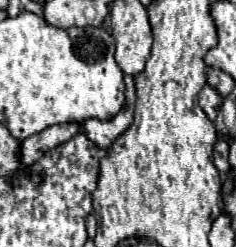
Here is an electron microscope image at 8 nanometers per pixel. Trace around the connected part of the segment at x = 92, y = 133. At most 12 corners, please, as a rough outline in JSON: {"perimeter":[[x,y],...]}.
{"perimeter":[[124,76],[126,104],[114,120],[86,120],[82,132],[110,148],[134,122],[136,86]]}

